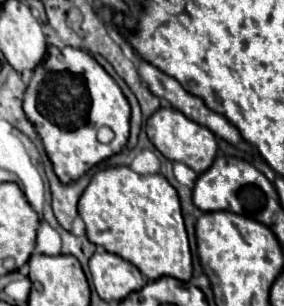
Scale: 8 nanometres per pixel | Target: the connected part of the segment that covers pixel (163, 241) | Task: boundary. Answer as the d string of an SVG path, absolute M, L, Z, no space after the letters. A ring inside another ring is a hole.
M126 165L100 169L78 201L78 215L86 225L86 237L94 245L134 263L150 281L164 275L190 281L192 255L178 193L164 175L138 175Z

